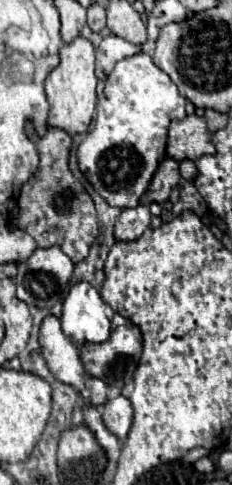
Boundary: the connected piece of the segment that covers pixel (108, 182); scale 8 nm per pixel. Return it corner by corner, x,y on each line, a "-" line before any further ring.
138,52
130,58
124,58
108,74
104,86
104,98
96,108
94,128
86,134
86,140
78,146
78,166
84,176
90,180
94,190
110,204
118,208
134,208
140,204
140,196
146,192
160,160
166,156
166,134
172,120
186,118
184,112
186,98
182,98
174,82
152,62
150,54

